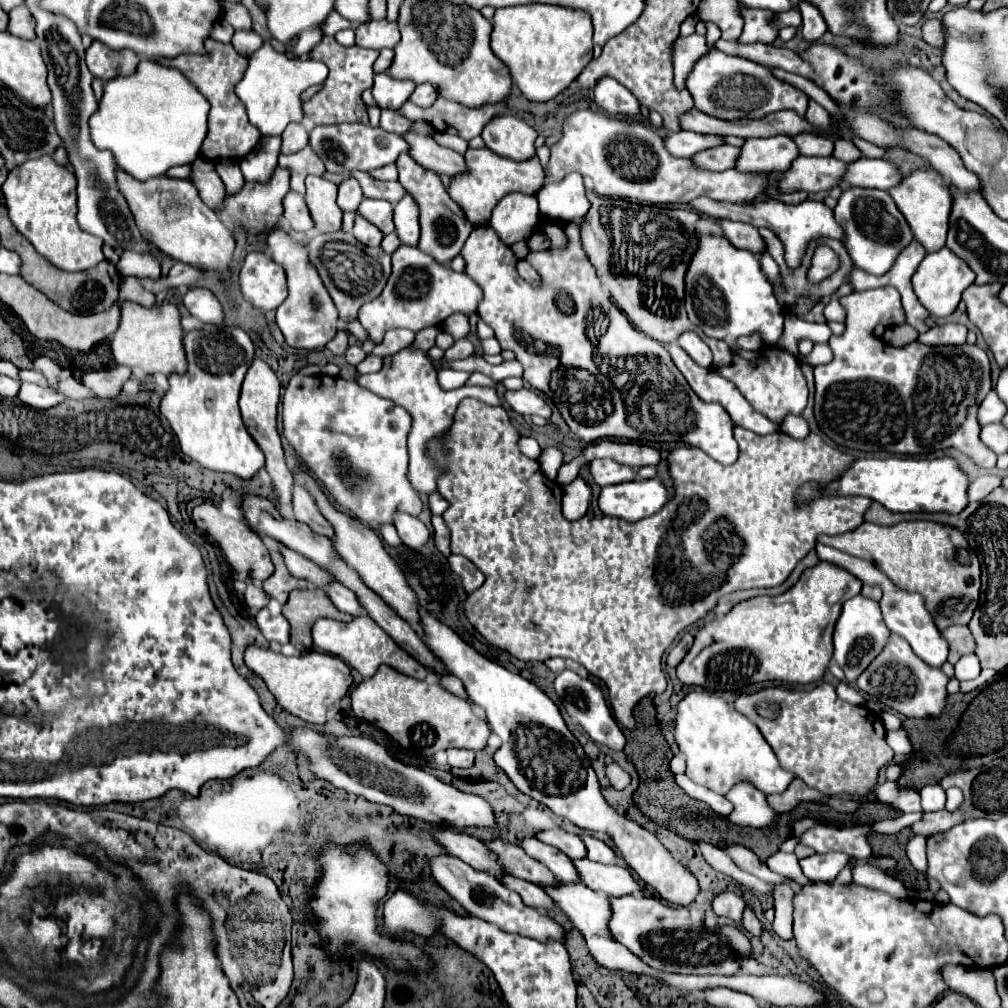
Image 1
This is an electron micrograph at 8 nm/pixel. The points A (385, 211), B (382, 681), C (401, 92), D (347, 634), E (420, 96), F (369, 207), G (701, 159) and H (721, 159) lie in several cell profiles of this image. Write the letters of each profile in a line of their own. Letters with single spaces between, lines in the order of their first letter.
A F
B
C
D
E
G H

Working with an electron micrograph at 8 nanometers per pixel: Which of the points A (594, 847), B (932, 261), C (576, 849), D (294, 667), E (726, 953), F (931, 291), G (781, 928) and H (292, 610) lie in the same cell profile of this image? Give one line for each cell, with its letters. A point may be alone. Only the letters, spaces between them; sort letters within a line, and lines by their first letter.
A
B F
C
D
E
G
H

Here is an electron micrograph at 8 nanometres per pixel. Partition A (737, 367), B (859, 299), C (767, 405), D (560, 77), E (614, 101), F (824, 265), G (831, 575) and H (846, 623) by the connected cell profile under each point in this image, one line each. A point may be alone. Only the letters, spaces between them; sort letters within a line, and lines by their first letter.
A C
B
D
E
F
G
H

